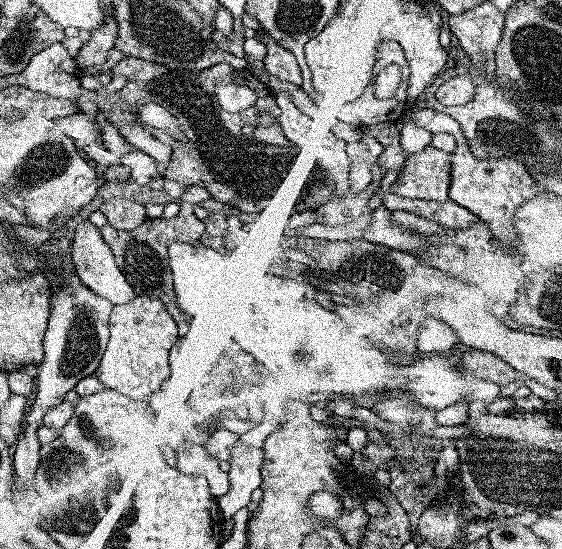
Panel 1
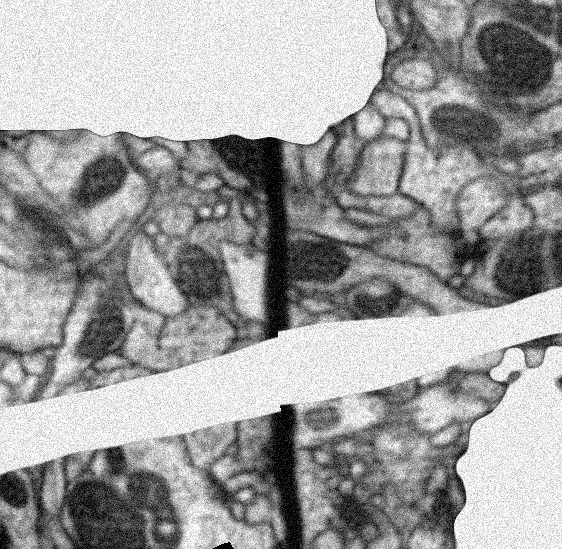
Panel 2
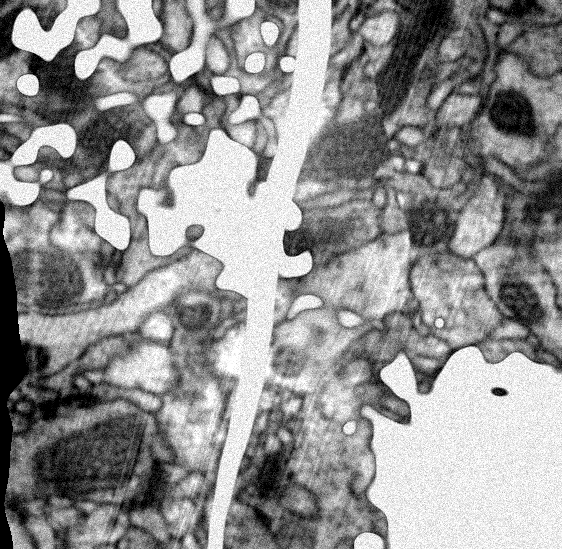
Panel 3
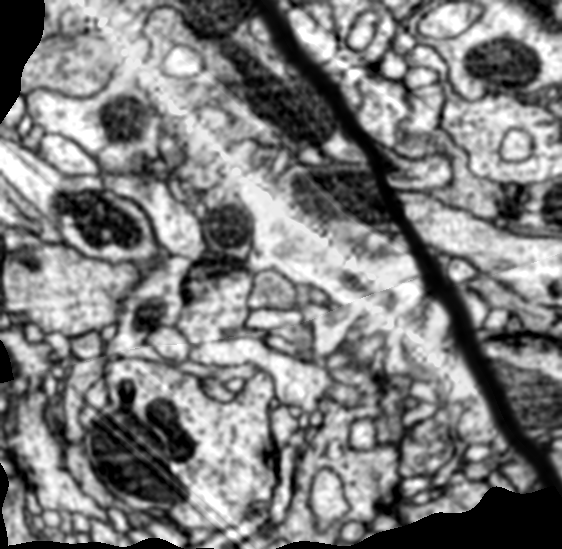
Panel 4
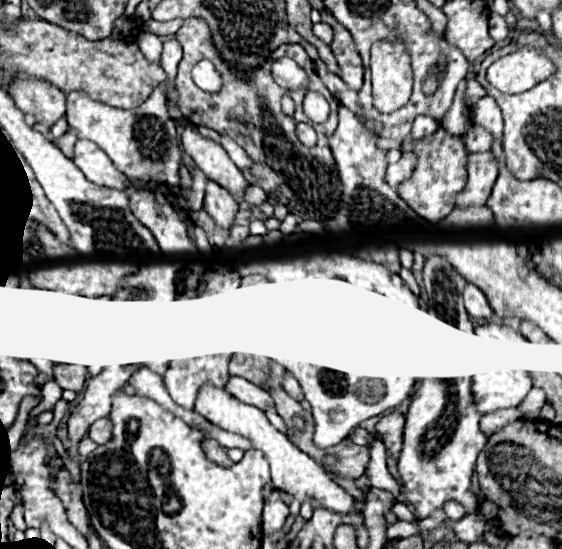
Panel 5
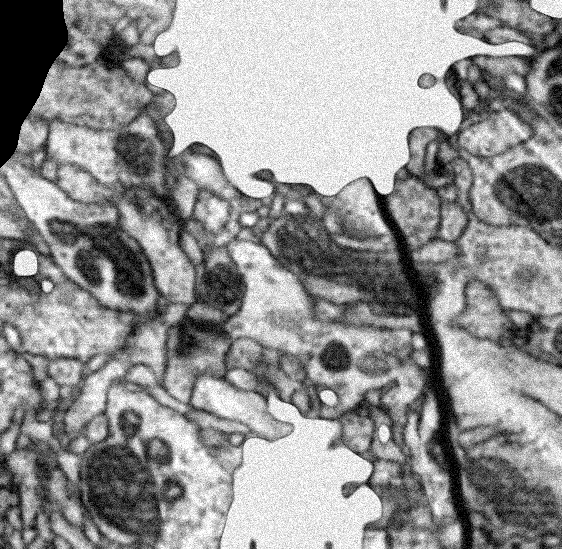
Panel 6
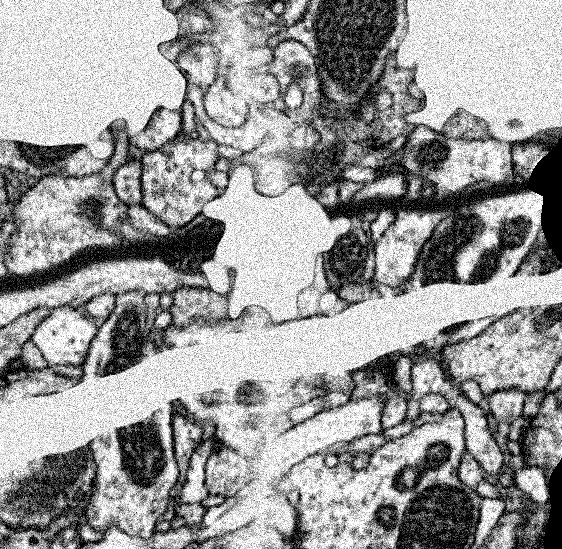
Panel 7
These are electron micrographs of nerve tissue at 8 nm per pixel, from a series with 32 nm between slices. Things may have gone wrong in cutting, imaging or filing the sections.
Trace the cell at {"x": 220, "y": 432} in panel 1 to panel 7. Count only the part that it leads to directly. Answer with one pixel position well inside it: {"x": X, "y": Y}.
{"x": 338, "y": 525}

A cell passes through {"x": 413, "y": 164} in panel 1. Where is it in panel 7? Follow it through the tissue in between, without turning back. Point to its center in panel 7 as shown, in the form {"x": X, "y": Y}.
{"x": 127, "y": 184}

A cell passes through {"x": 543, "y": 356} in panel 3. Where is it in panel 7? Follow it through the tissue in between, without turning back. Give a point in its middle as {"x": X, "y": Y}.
{"x": 470, "y": 473}

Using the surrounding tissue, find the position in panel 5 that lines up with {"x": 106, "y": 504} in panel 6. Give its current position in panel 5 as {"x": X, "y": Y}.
{"x": 107, "y": 510}

